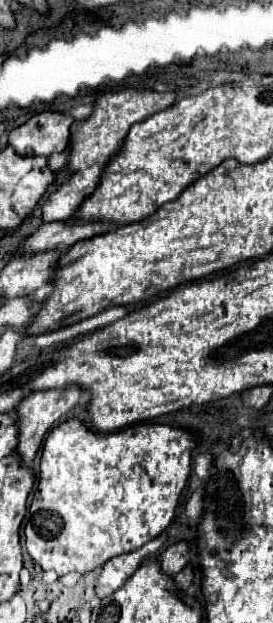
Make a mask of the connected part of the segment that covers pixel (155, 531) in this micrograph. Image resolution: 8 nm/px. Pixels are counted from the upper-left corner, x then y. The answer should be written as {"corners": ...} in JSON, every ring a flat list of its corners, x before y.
{"corners":[[76,418,58,424,50,432,50,436,46,438,46,444,44,444,44,450,42,450,38,484,36,484,32,504,30,504,30,518,28,518,28,524,26,524,26,550,28,550,28,554,34,558,34,562,38,562,42,566,42,570,56,570,58,576,64,576,68,572,84,574,84,572,96,570,114,556,138,550,140,546,144,546,152,538,156,538,172,522,174,510,176,510,178,500,180,500,180,494,182,494,182,490,188,482,188,476,190,476,190,454,196,446,198,446,198,438,190,430,172,428,172,426,166,426,166,424,136,424,136,426,126,426,122,430,110,432,110,434,90,430,88,426,84,426]]}

